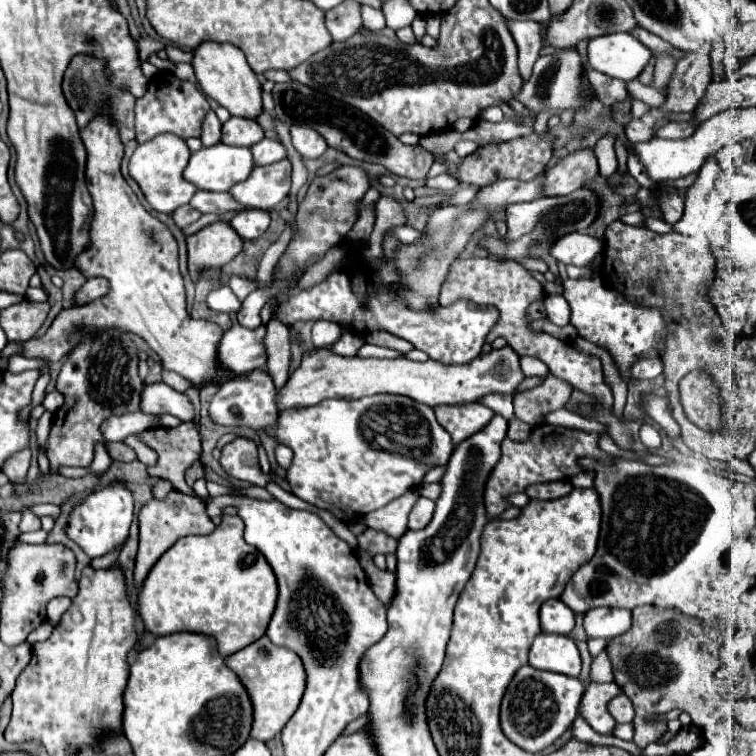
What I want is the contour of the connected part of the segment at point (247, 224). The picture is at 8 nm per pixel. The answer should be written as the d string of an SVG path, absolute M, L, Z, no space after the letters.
M243 209L231 219L231 225L243 239L255 239L267 231L269 221L271 217L265 209Z

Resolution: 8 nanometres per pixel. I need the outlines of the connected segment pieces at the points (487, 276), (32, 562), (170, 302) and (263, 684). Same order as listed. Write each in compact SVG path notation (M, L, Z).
M459 259L451 265L447 281L441 289L441 305L451 305L453 301L467 299L479 305L493 305L499 311L497 325L489 331L487 343L493 343L497 337L507 339L509 347L519 355L531 355L541 359L549 365L551 373L563 381L567 381L573 389L579 389L587 395L593 395L597 403L601 403L605 409L613 407L613 393L603 381L601 371L601 359L595 355L587 355L579 351L573 343L565 343L563 339L557 339L553 335L547 335L543 331L533 331L527 321L527 309L535 301L545 299L545 287L543 283L535 281L525 267L521 267L515 261L491 261L491 259Z
M17 543L9 551L9 569L3 579L5 593L1 605L1 641L21 645L27 635L47 621L47 603L55 597L75 597L75 555L67 547L55 544Z
M101 113L81 129L81 139L87 147L87 185L93 195L95 215L91 221L91 245L77 257L77 267L85 277L107 277L111 291L87 305L65 309L57 315L43 337L33 337L25 343L25 357L45 357L49 363L67 355L79 339L79 325L91 331L121 327L143 337L159 355L167 371L175 371L193 385L203 379L225 383L233 373L225 373L217 365L217 341L223 331L211 321L193 321L185 311L185 288L177 265L177 241L171 231L137 201L129 183L121 175L121 159L125 153L117 125Z
M263 635L261 639L247 645L245 649L229 655L225 659L225 663L239 675L241 683L247 687L247 691L251 695L253 717L255 717L251 737L259 739L259 741L273 739L277 733L281 733L285 723L297 711L299 701L303 697L305 677L307 677L305 669L303 669L303 661L297 659L291 649L273 645L269 641L269 637Z

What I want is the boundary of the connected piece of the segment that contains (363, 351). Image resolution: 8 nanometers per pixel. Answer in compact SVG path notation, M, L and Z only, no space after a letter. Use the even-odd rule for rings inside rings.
M365 343L365 345L357 351L357 355L359 355L359 357L389 357L389 359L393 359L393 357L403 357L403 355L399 355L399 353L393 351L393 349L375 347L375 345L371 345L371 343Z

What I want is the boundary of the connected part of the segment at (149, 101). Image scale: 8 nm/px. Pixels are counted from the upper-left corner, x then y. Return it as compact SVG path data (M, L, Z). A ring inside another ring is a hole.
M159 71L149 79L147 93L135 103L135 135L139 143L153 139L159 133L175 133L181 139L199 137L205 115L211 109L203 91L189 81L181 81L173 71Z

